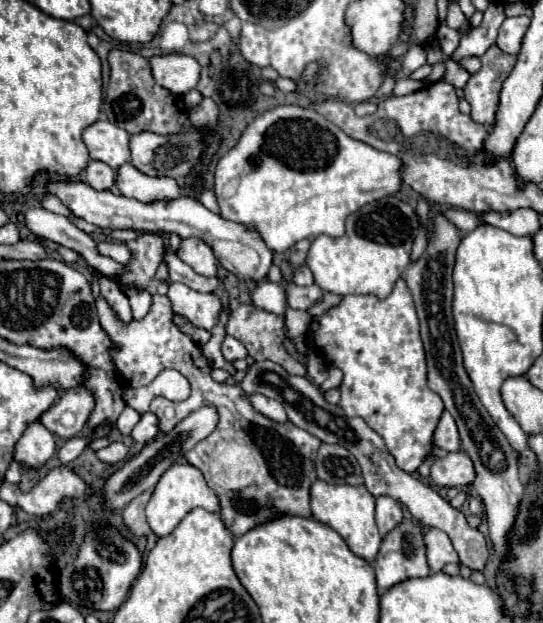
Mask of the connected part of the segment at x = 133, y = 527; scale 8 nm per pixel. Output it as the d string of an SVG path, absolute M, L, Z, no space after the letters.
M152 491L140 493L136 499L132 499L126 505L126 509L122 513L124 515L124 523L130 527L130 531L134 535L148 535L150 533L150 527L146 523L146 515L144 515L144 507L146 507L150 495L152 495Z

